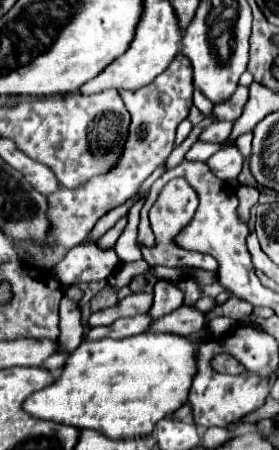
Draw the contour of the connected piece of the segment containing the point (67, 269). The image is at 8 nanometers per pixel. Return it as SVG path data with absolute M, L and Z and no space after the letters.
M81 242L53 268L53 276L61 286L105 280L117 268L119 258L115 250L99 250L95 242Z

